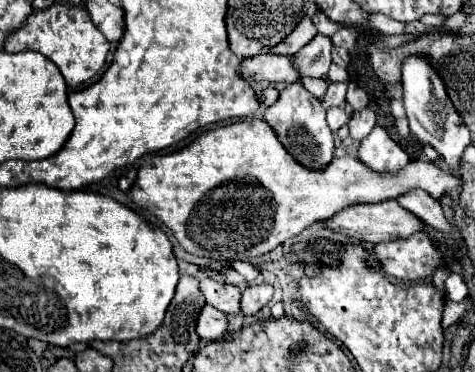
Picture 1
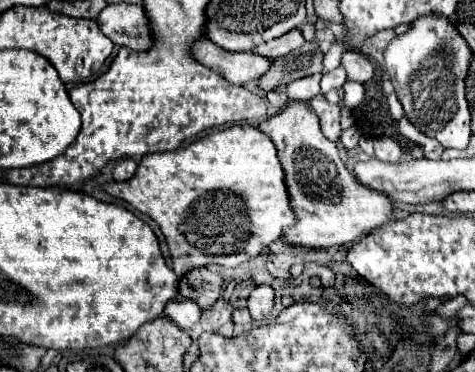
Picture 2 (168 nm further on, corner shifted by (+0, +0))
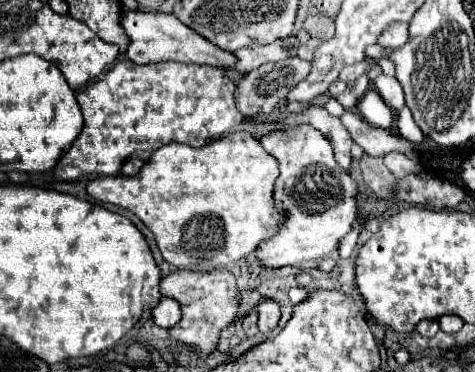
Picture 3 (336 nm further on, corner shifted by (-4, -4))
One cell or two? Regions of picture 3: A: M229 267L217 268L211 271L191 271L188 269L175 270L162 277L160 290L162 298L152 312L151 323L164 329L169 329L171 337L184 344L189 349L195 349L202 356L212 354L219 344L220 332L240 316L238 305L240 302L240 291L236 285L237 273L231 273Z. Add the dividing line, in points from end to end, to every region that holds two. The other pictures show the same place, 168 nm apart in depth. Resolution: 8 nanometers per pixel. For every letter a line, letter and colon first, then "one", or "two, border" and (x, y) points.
A: two, border (162, 296), (174, 298), (181, 307), (182, 317), (169, 329)

